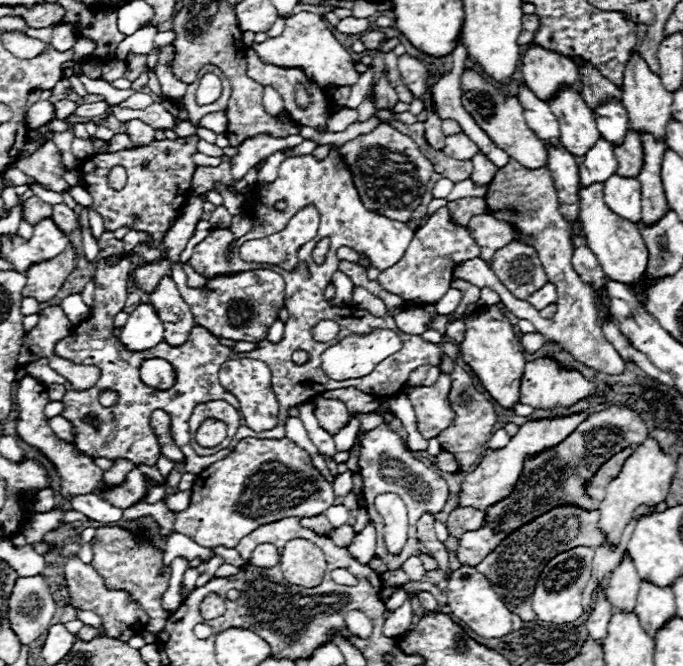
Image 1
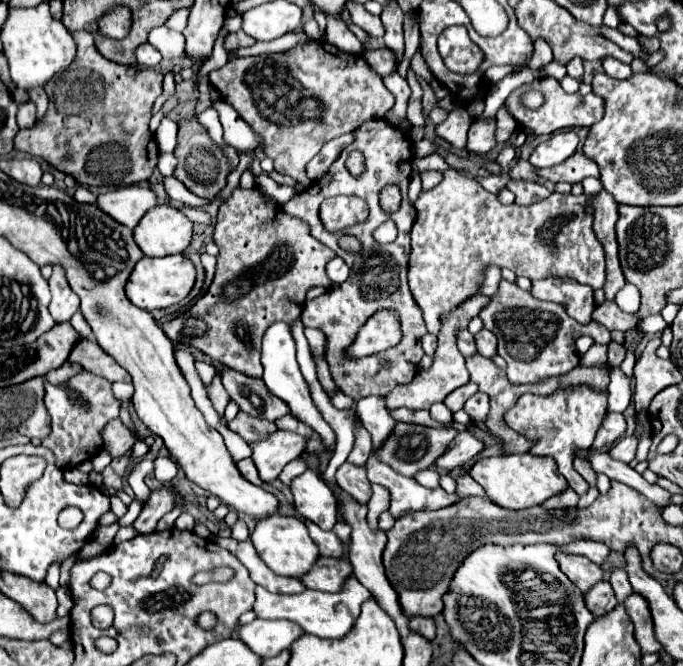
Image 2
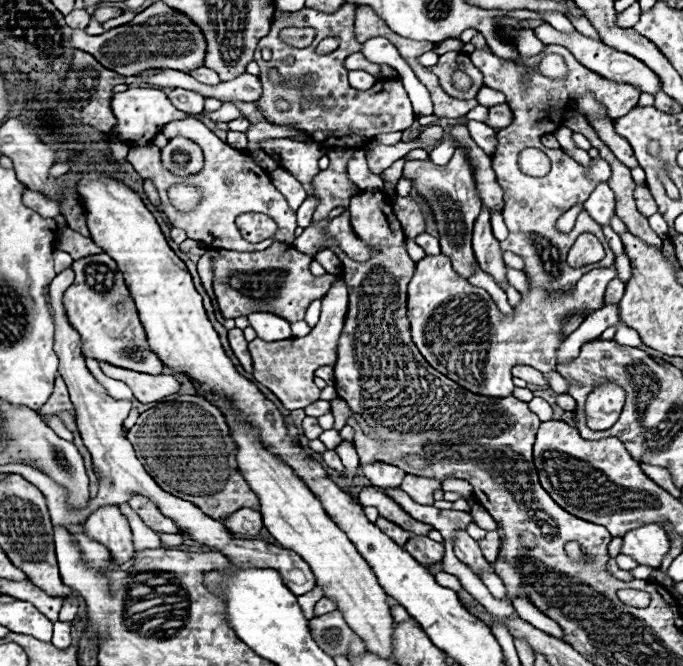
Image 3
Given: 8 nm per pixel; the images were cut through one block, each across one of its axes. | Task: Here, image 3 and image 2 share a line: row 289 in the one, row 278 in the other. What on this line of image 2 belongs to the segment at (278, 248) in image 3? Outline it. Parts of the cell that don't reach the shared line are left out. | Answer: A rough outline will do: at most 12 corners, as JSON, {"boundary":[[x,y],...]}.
{"boundary":[[234,190],[208,292],[162,330],[260,378],[260,342],[296,320],[336,254]]}

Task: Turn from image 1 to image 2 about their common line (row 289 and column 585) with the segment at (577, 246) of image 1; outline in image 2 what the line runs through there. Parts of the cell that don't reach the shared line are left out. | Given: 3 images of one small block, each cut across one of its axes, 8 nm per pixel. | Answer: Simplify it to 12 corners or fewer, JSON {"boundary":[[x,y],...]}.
{"boundary":[[598,582],[584,594],[594,616],[616,606],[610,582]]}

